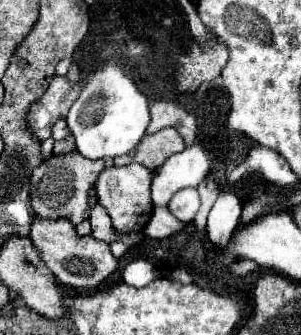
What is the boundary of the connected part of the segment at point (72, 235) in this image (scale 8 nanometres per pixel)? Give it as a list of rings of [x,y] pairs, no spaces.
[[[35,219],[29,237],[33,237],[33,245],[41,251],[41,259],[63,285],[75,289],[93,289],[117,269],[117,259],[113,257],[109,245],[97,243],[97,239],[93,239],[91,235],[77,235],[75,227],[67,219]]]

